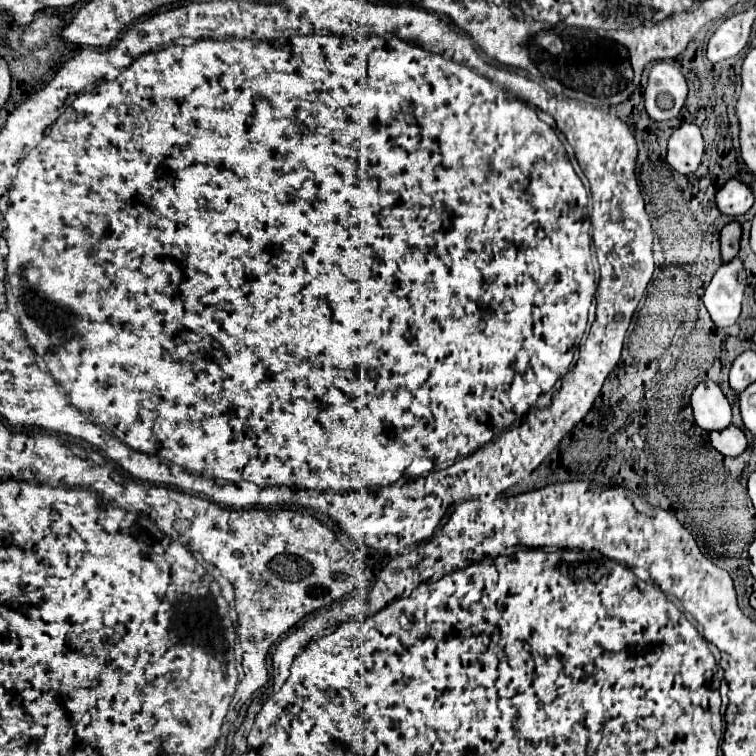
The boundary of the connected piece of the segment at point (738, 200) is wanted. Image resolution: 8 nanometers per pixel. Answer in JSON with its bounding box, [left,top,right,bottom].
[715,180,753,216]

